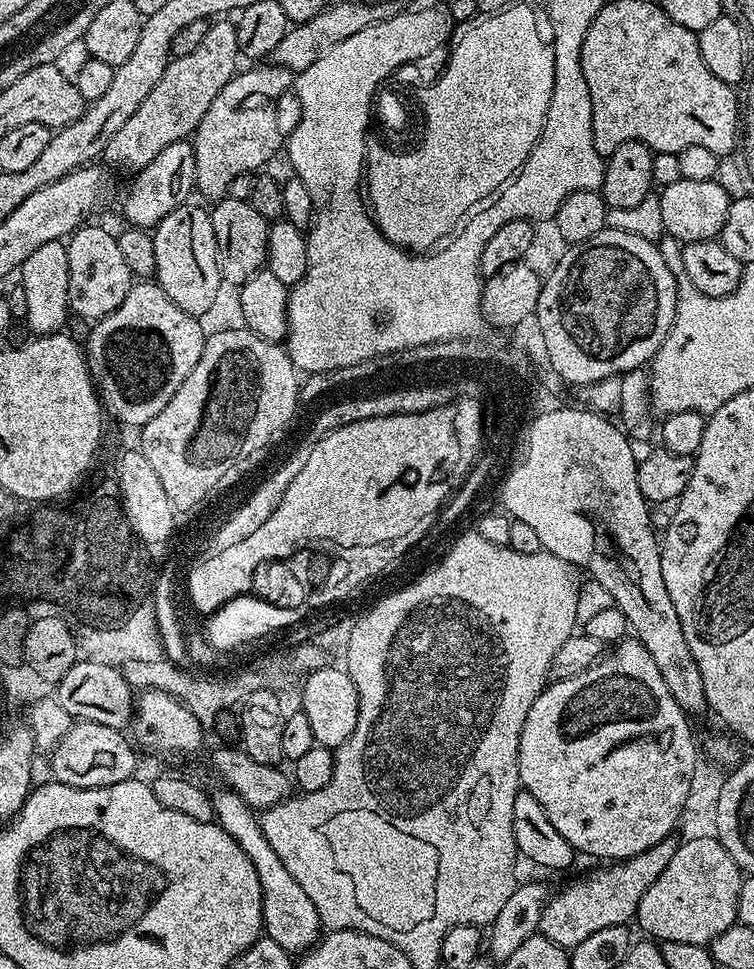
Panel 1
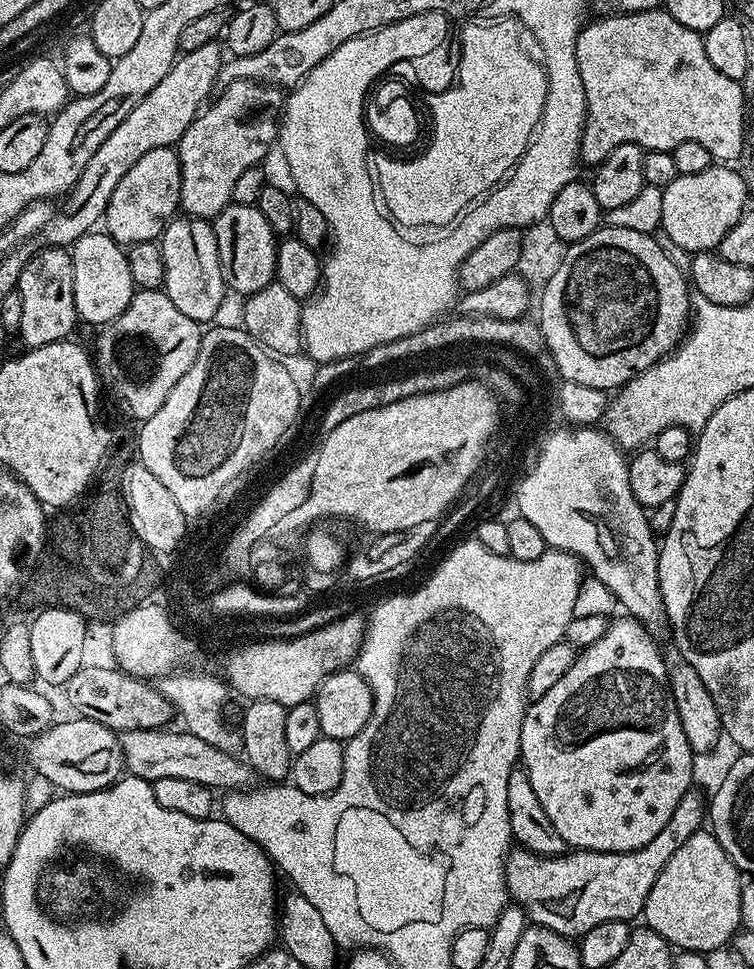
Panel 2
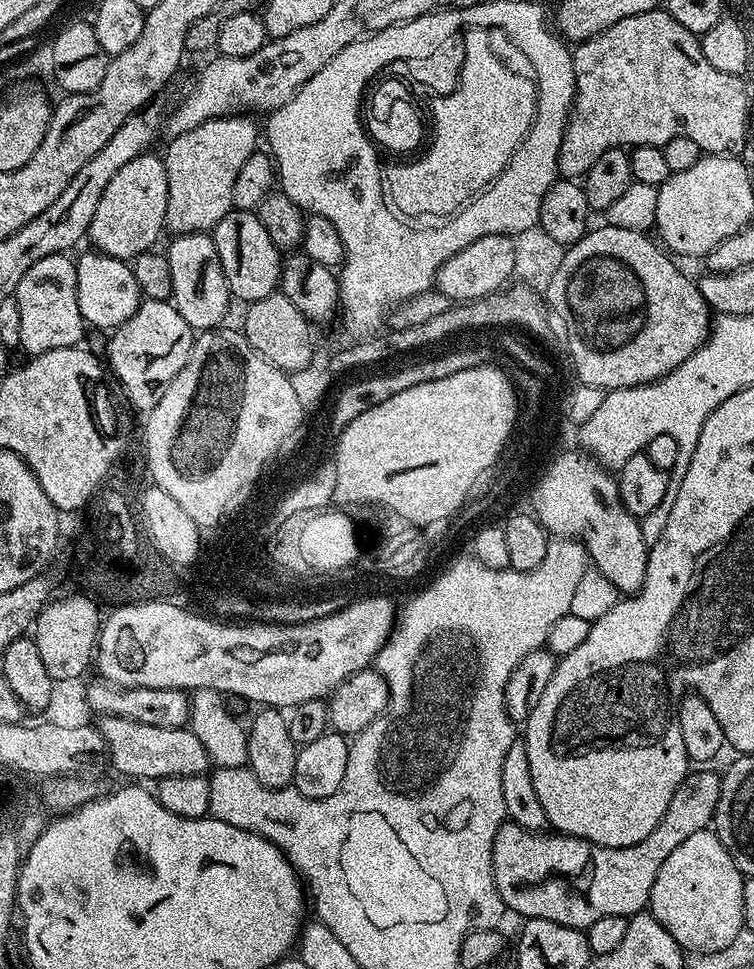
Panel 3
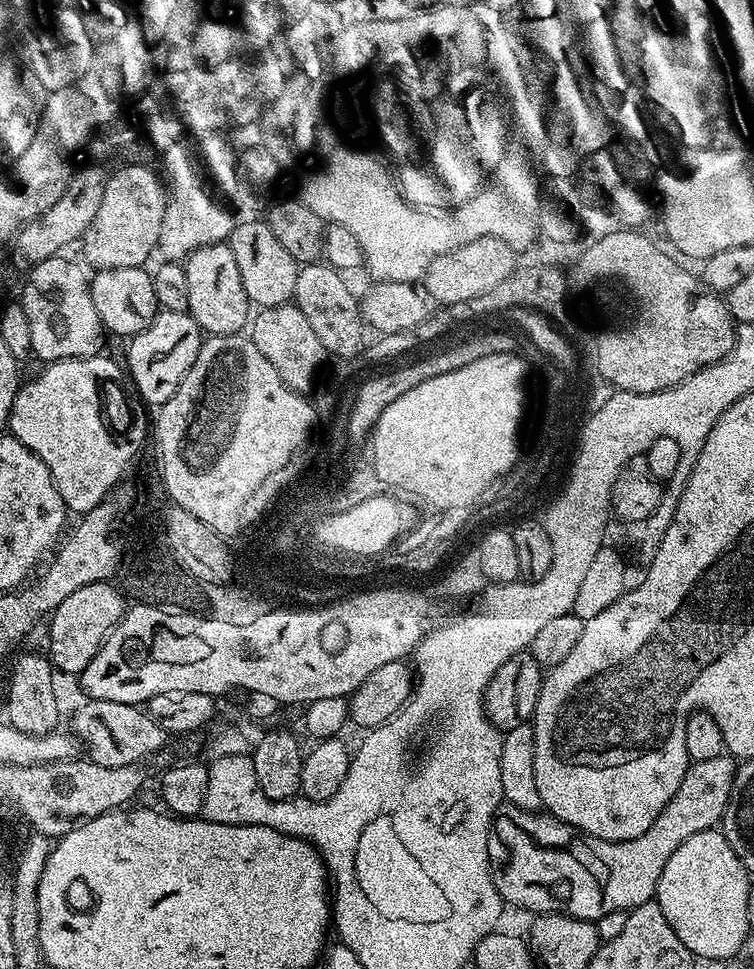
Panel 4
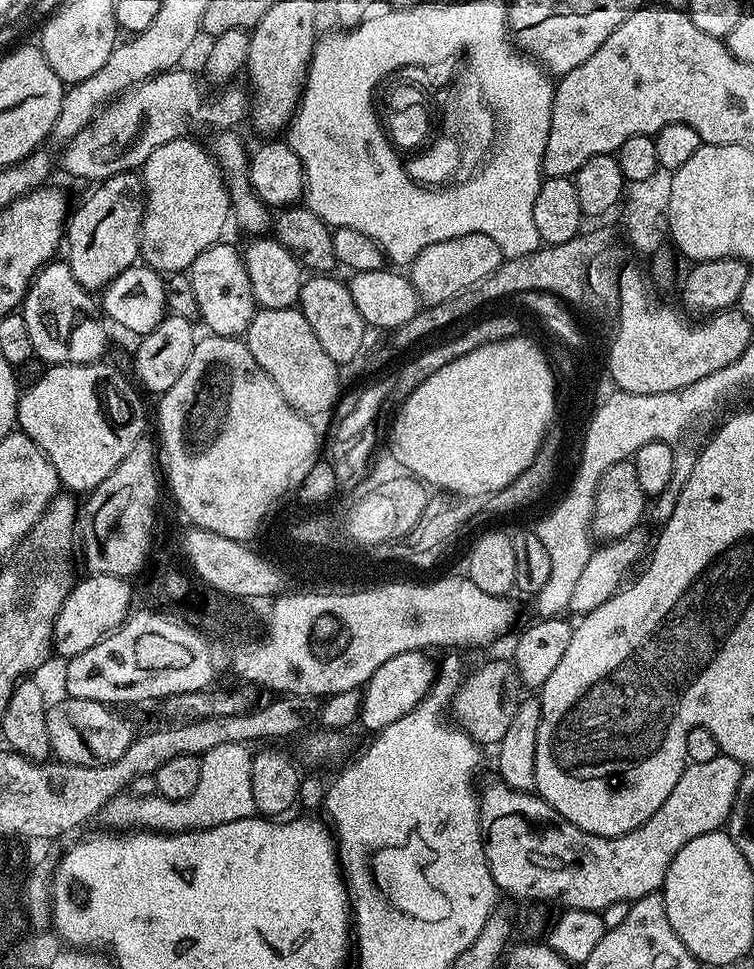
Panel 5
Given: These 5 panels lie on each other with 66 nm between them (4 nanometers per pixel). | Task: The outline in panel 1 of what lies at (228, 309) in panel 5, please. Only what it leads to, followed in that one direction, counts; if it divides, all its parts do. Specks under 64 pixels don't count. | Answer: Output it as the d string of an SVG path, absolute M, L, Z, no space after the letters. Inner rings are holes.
M186 203L166 214L151 233L157 258L154 280L183 312L204 318L216 304L222 281L212 217L207 211L195 208L194 204Z

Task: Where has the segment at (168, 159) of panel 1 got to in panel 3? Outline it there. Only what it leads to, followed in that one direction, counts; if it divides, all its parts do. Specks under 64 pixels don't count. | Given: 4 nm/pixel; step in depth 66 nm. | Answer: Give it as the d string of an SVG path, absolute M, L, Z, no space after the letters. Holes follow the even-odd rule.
M145 154L126 162L98 200L98 210L88 227L87 239L93 240L95 247L107 256L125 262L132 262L163 233L168 219L168 165L153 154Z

